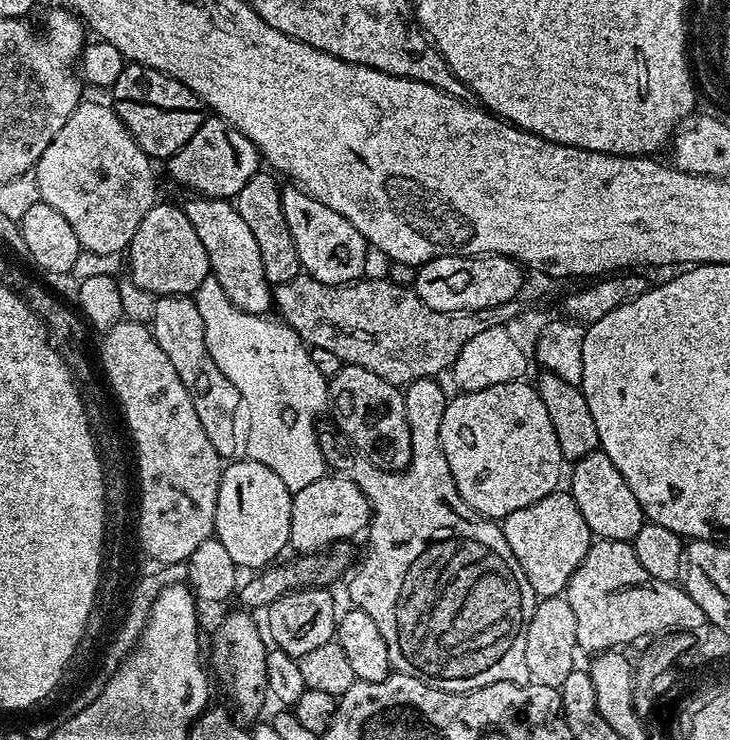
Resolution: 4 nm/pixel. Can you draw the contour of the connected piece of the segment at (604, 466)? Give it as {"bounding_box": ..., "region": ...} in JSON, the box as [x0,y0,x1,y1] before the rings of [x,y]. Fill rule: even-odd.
{"bounding_box":[570,450,646,541],"region":[[[599,450],[586,454],[586,458],[575,461],[572,468],[572,485],[570,491],[578,510],[582,510],[582,518],[586,518],[586,526],[590,526],[593,537],[601,540],[631,541],[642,530],[646,517],[642,506],[638,506],[638,498],[634,498],[634,490],[626,486],[626,478],[618,474],[618,466],[610,462],[605,452]]]}

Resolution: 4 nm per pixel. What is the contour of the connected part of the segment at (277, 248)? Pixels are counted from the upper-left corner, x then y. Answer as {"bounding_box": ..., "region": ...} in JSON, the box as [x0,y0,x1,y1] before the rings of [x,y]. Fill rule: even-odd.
{"bounding_box":[234,170,302,286],"region":[[[258,170],[234,197],[238,214],[242,214],[246,226],[250,226],[254,239],[258,241],[258,251],[262,253],[262,270],[266,270],[266,278],[272,286],[290,282],[302,272],[298,250],[294,250],[294,238],[290,238],[290,226],[286,226],[286,218],[282,214],[282,184],[279,182],[271,171]]]}

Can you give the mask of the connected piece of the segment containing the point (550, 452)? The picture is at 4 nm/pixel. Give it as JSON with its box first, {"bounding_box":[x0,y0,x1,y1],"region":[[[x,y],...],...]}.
{"bounding_box":[442,379,566,522],"region":[[[527,379],[502,382],[498,386],[486,386],[486,390],[460,392],[448,401],[442,414],[442,454],[450,462],[450,474],[458,486],[458,494],[478,514],[487,520],[502,522],[514,510],[522,506],[534,506],[542,498],[561,487],[560,471],[566,468],[562,450],[558,446],[558,434],[550,422],[550,413],[538,394],[535,383]]]}

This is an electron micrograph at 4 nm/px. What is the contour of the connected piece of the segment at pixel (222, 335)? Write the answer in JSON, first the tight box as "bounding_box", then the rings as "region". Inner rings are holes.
{"bounding_box":[194,274,329,490],"region":[[[209,274],[198,286],[194,293],[194,299],[198,306],[198,314],[202,314],[202,322],[206,326],[206,350],[210,358],[234,382],[240,397],[244,399],[243,411],[248,412],[248,440],[246,436],[246,456],[254,462],[262,462],[262,466],[270,466],[282,482],[293,490],[302,486],[310,486],[310,482],[318,482],[318,478],[326,475],[324,468],[324,452],[320,449],[320,440],[316,437],[316,419],[325,415],[329,407],[328,381],[329,377],[324,376],[314,366],[311,351],[302,343],[290,325],[274,320],[267,315],[255,316],[240,312],[230,298],[218,286],[218,278]]]}

